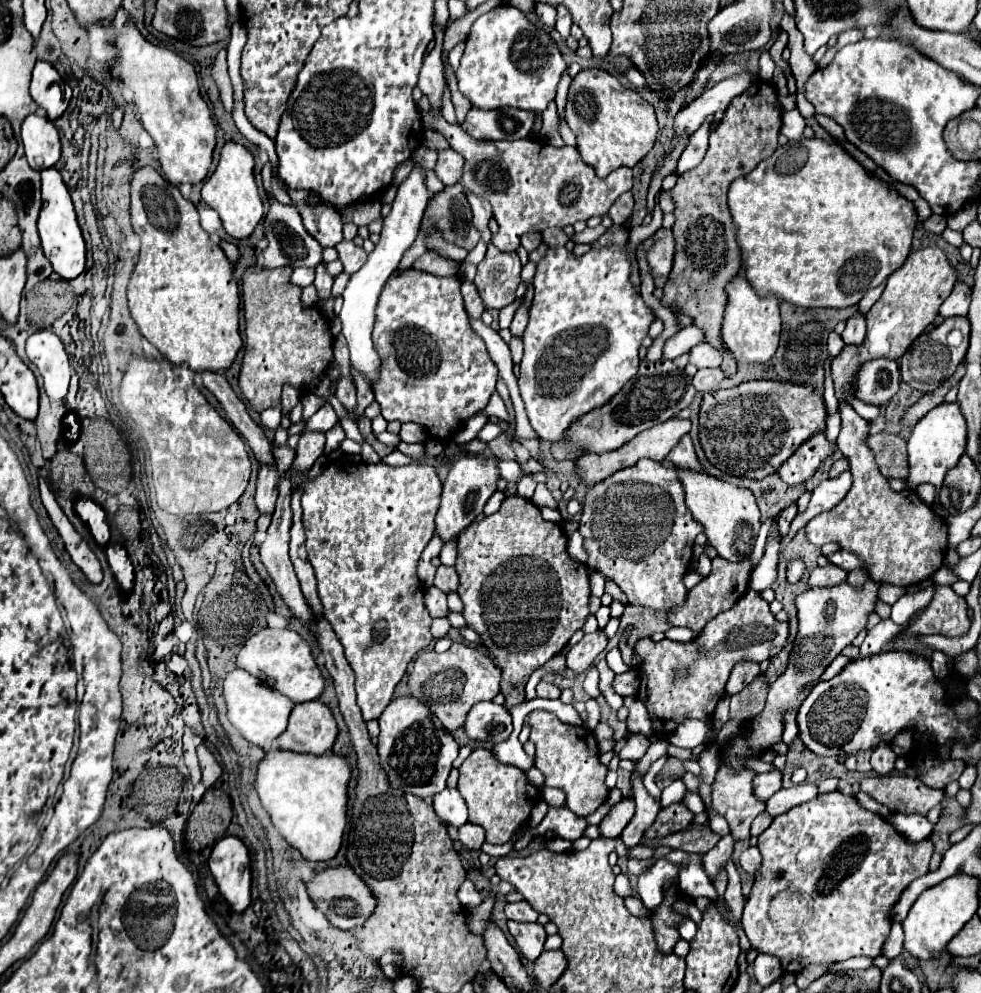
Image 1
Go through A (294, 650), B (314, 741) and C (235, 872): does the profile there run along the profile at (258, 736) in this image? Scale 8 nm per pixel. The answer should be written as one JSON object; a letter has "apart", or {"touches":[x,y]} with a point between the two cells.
{"A":{"touches":[286,696]},"B":{"touches":[285,729]},"C":"apart"}

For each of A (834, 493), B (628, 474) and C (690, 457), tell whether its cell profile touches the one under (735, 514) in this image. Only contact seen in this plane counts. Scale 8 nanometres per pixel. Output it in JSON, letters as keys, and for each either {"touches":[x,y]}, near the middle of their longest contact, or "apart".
{"A":"apart","B":{"touches":[685,501]},"C":{"touches":[691,470]}}

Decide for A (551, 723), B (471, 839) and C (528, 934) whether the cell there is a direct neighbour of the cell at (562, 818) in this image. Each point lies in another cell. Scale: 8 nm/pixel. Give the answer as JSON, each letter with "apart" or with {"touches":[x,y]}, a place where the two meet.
{"A":{"touches":[574,812]},"B":"apart","C":"apart"}

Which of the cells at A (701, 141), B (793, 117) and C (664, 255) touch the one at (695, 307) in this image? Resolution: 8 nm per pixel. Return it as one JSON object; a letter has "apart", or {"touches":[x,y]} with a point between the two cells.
{"A":{"touches":[701,159]},"B":{"touches":[781,121]},"C":{"touches":[673,257]}}

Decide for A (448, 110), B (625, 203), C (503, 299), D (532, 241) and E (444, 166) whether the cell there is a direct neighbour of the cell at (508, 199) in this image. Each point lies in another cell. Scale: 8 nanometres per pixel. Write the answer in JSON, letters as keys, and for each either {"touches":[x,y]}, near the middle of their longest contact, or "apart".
{"A":{"touches":[446,120]},"B":{"touches":[616,199]},"C":{"touches":[501,249]},"D":{"touches":[527,232]},"E":{"touches":[463,160]}}

